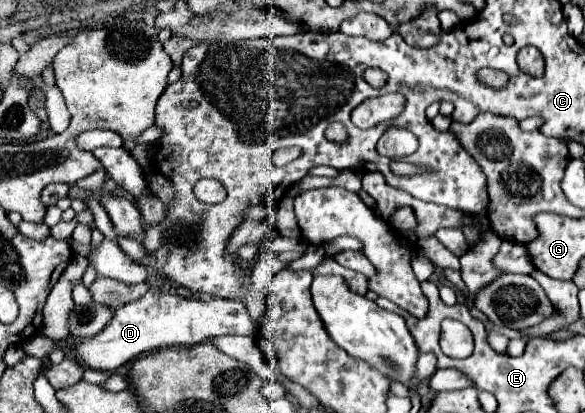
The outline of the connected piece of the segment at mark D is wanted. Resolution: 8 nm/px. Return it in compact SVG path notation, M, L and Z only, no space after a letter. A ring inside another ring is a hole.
M151 285L151 291L147 291L145 297L115 309L113 319L105 325L103 331L81 341L75 347L75 359L89 369L113 373L117 367L145 351L171 345L197 345L209 339L209 335L223 335L223 315L241 315L241 335L251 335L251 317L241 301L185 299L179 295L163 293L157 285ZM209 325L213 325L213 331Z

